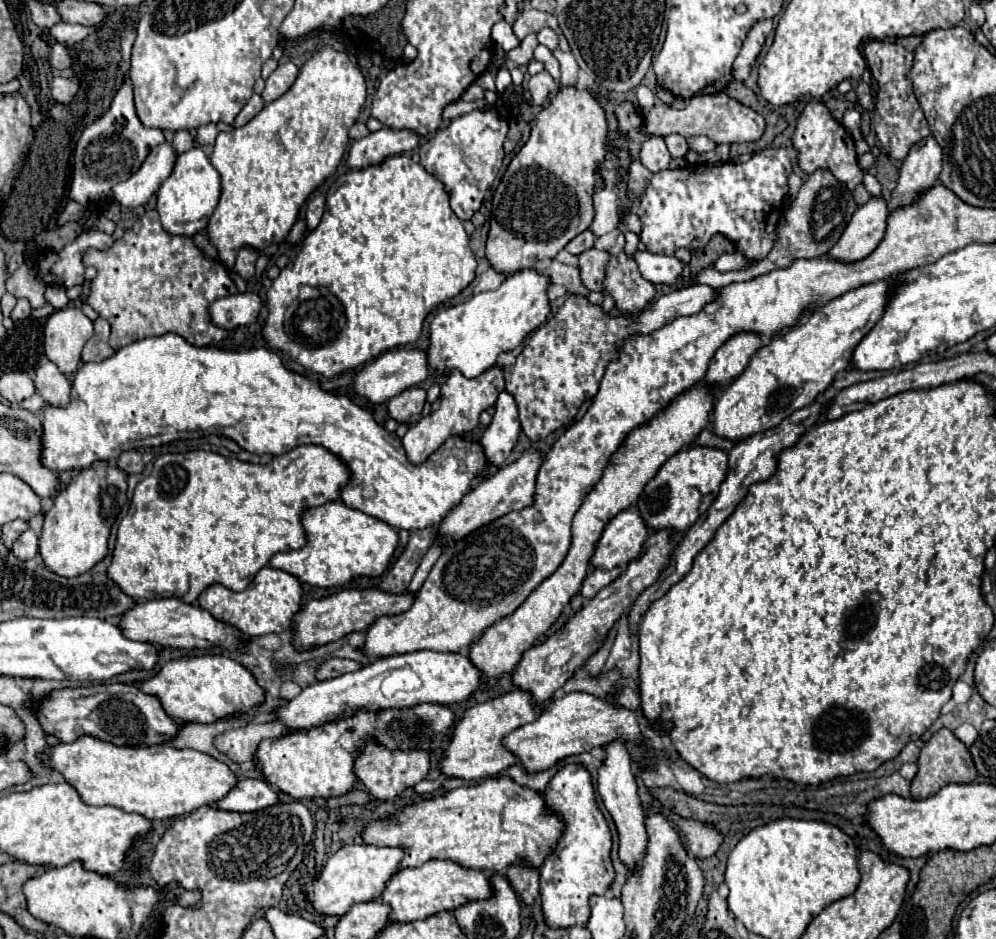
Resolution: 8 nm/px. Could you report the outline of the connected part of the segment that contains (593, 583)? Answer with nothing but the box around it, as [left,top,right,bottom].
[580,567,622,599]

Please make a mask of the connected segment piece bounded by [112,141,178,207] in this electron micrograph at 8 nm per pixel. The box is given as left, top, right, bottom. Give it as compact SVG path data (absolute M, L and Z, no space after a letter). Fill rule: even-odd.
M164 141L162 145L154 147L146 161L142 163L142 167L124 183L118 183L112 189L114 201L120 205L130 205L130 207L138 207L144 205L162 185L162 181L166 181L166 177L170 177L174 163L176 163L176 153L170 141Z

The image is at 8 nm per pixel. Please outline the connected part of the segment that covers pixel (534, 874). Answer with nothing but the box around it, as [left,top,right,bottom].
[506,865,540,905]

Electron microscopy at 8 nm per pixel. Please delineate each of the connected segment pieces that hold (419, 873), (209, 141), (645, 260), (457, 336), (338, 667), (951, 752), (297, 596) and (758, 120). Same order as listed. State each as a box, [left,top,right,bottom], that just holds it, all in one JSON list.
[[382,859,492,923],[196,123,218,145],[634,251,688,285],[430,269,550,377],[316,659,362,681],[912,729,976,799],[198,567,302,637],[644,91,764,143]]

